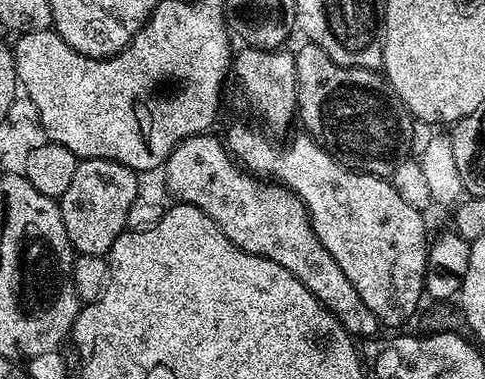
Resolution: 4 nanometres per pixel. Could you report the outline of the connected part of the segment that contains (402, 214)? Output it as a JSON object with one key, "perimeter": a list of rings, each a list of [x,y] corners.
{"perimeter":[[[248,126],[230,127],[226,137],[229,154],[257,178],[271,180],[298,195],[308,215],[312,217],[312,227],[318,240],[322,240],[322,248],[326,248],[326,252],[338,260],[338,268],[346,272],[346,280],[354,284],[358,296],[362,296],[366,308],[374,312],[381,327],[402,325],[416,309],[421,309],[420,297],[424,298],[426,294],[425,274],[429,265],[430,233],[424,227],[425,215],[418,208],[410,208],[410,204],[398,196],[388,178],[364,174],[345,166],[339,158],[323,150],[306,132],[300,132],[297,138],[290,139],[285,146],[279,146],[274,139],[267,138],[272,136],[260,130],[251,130]]]}

